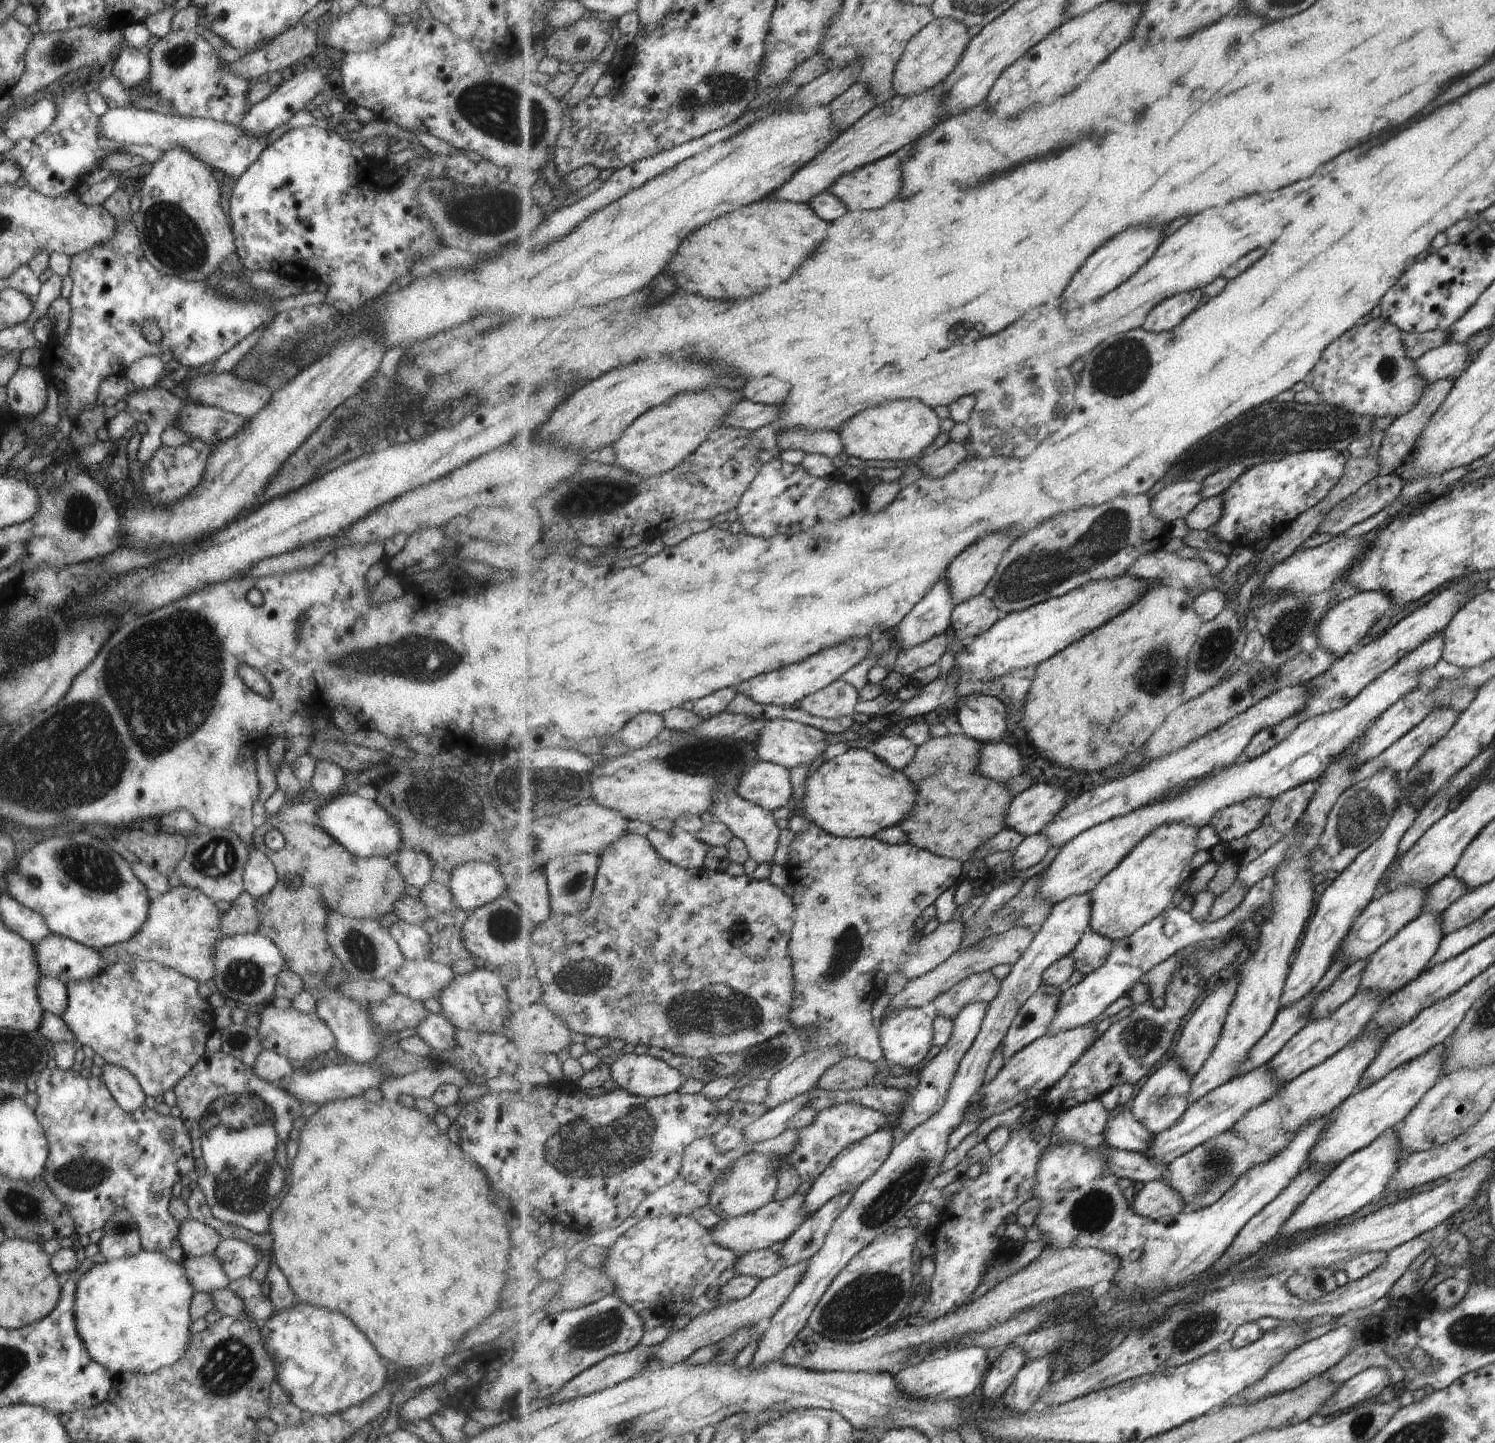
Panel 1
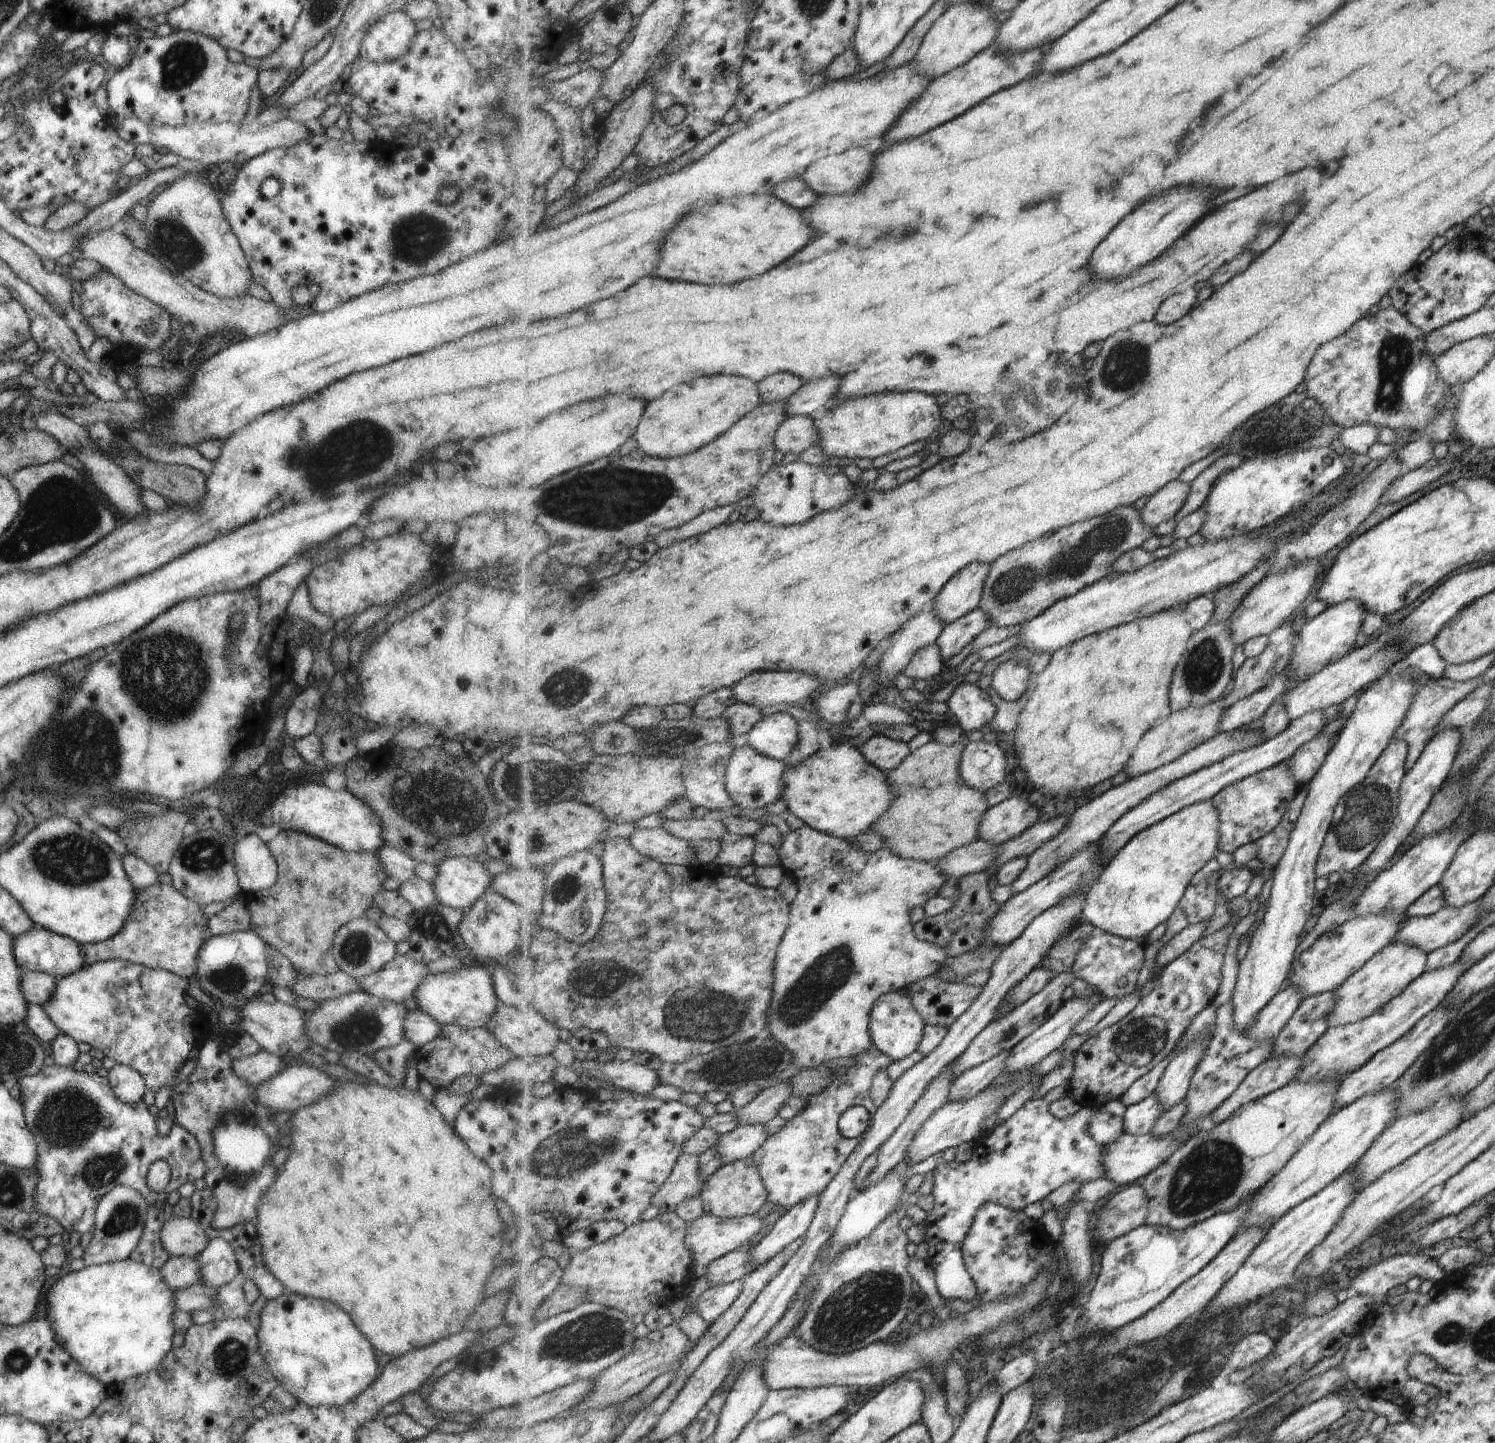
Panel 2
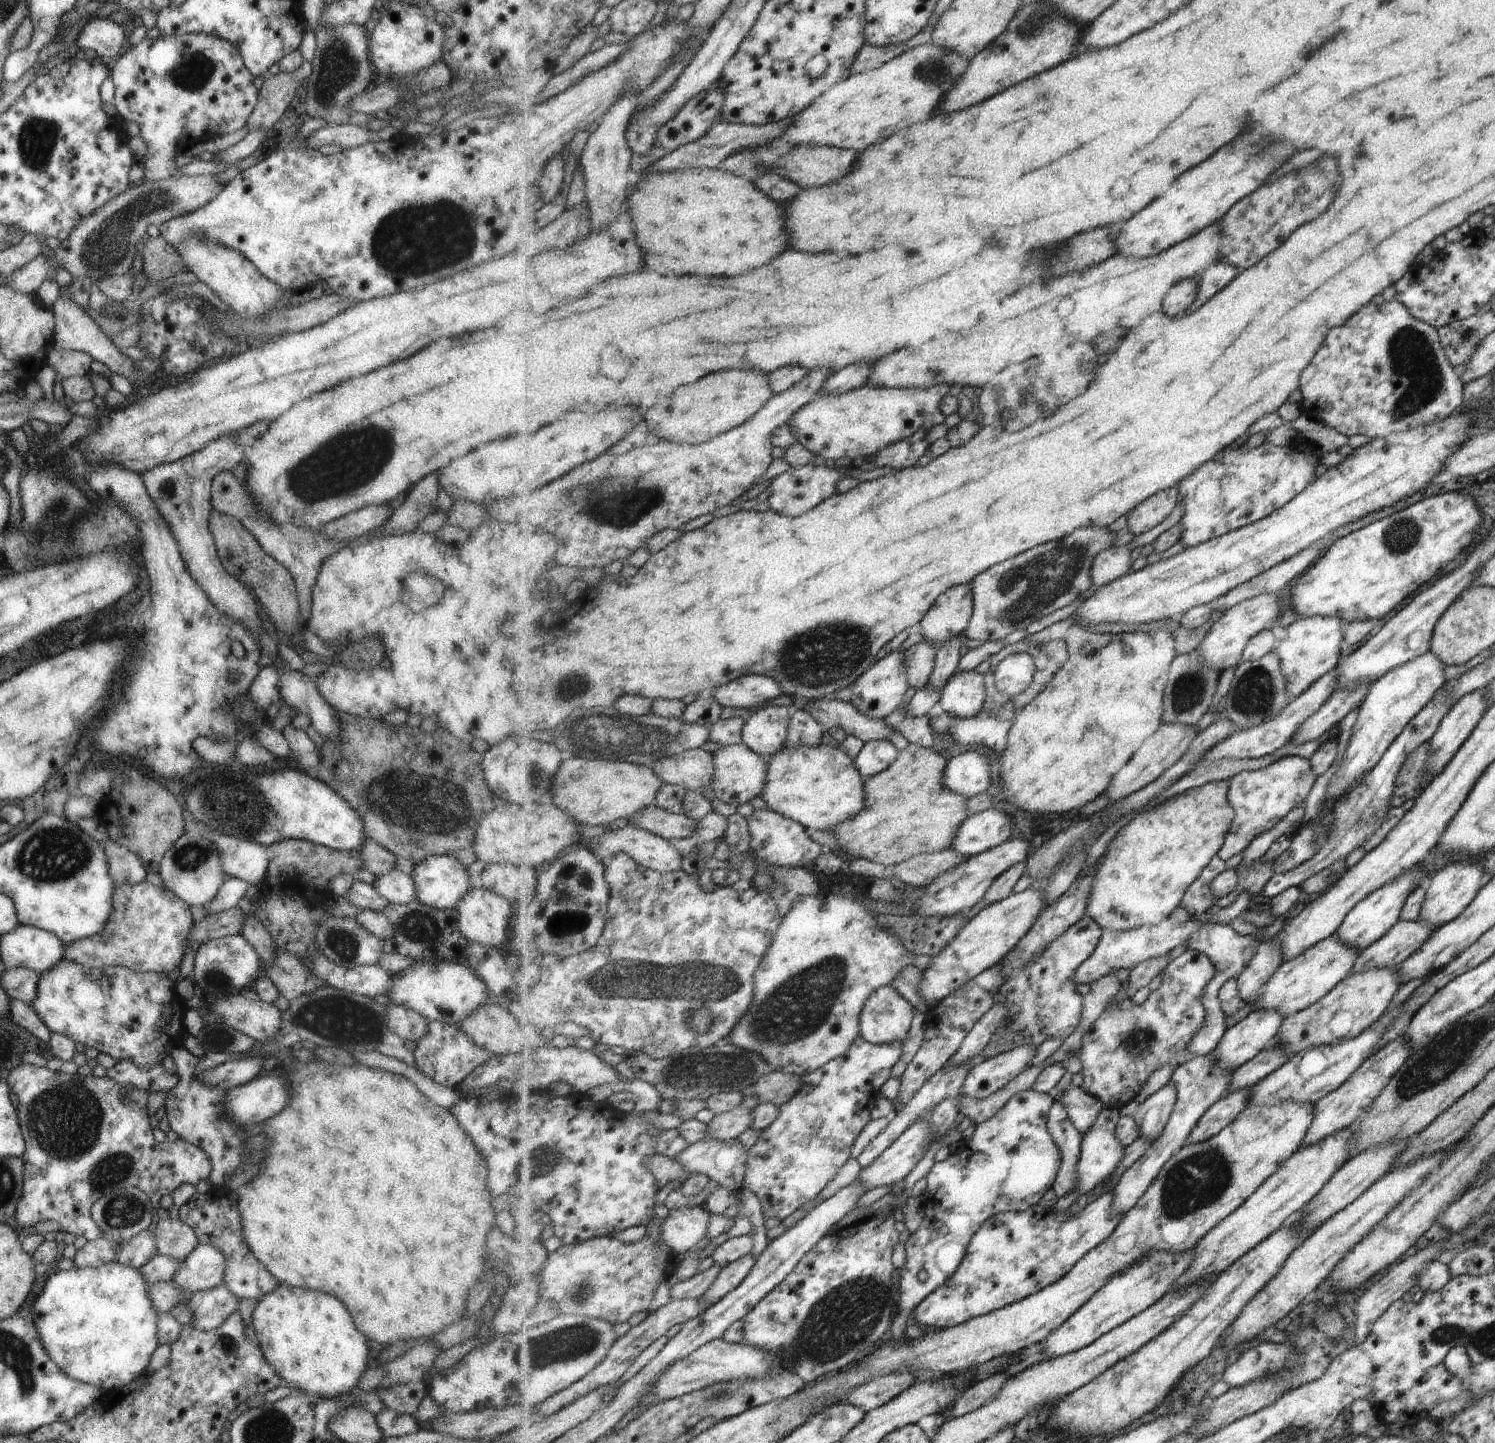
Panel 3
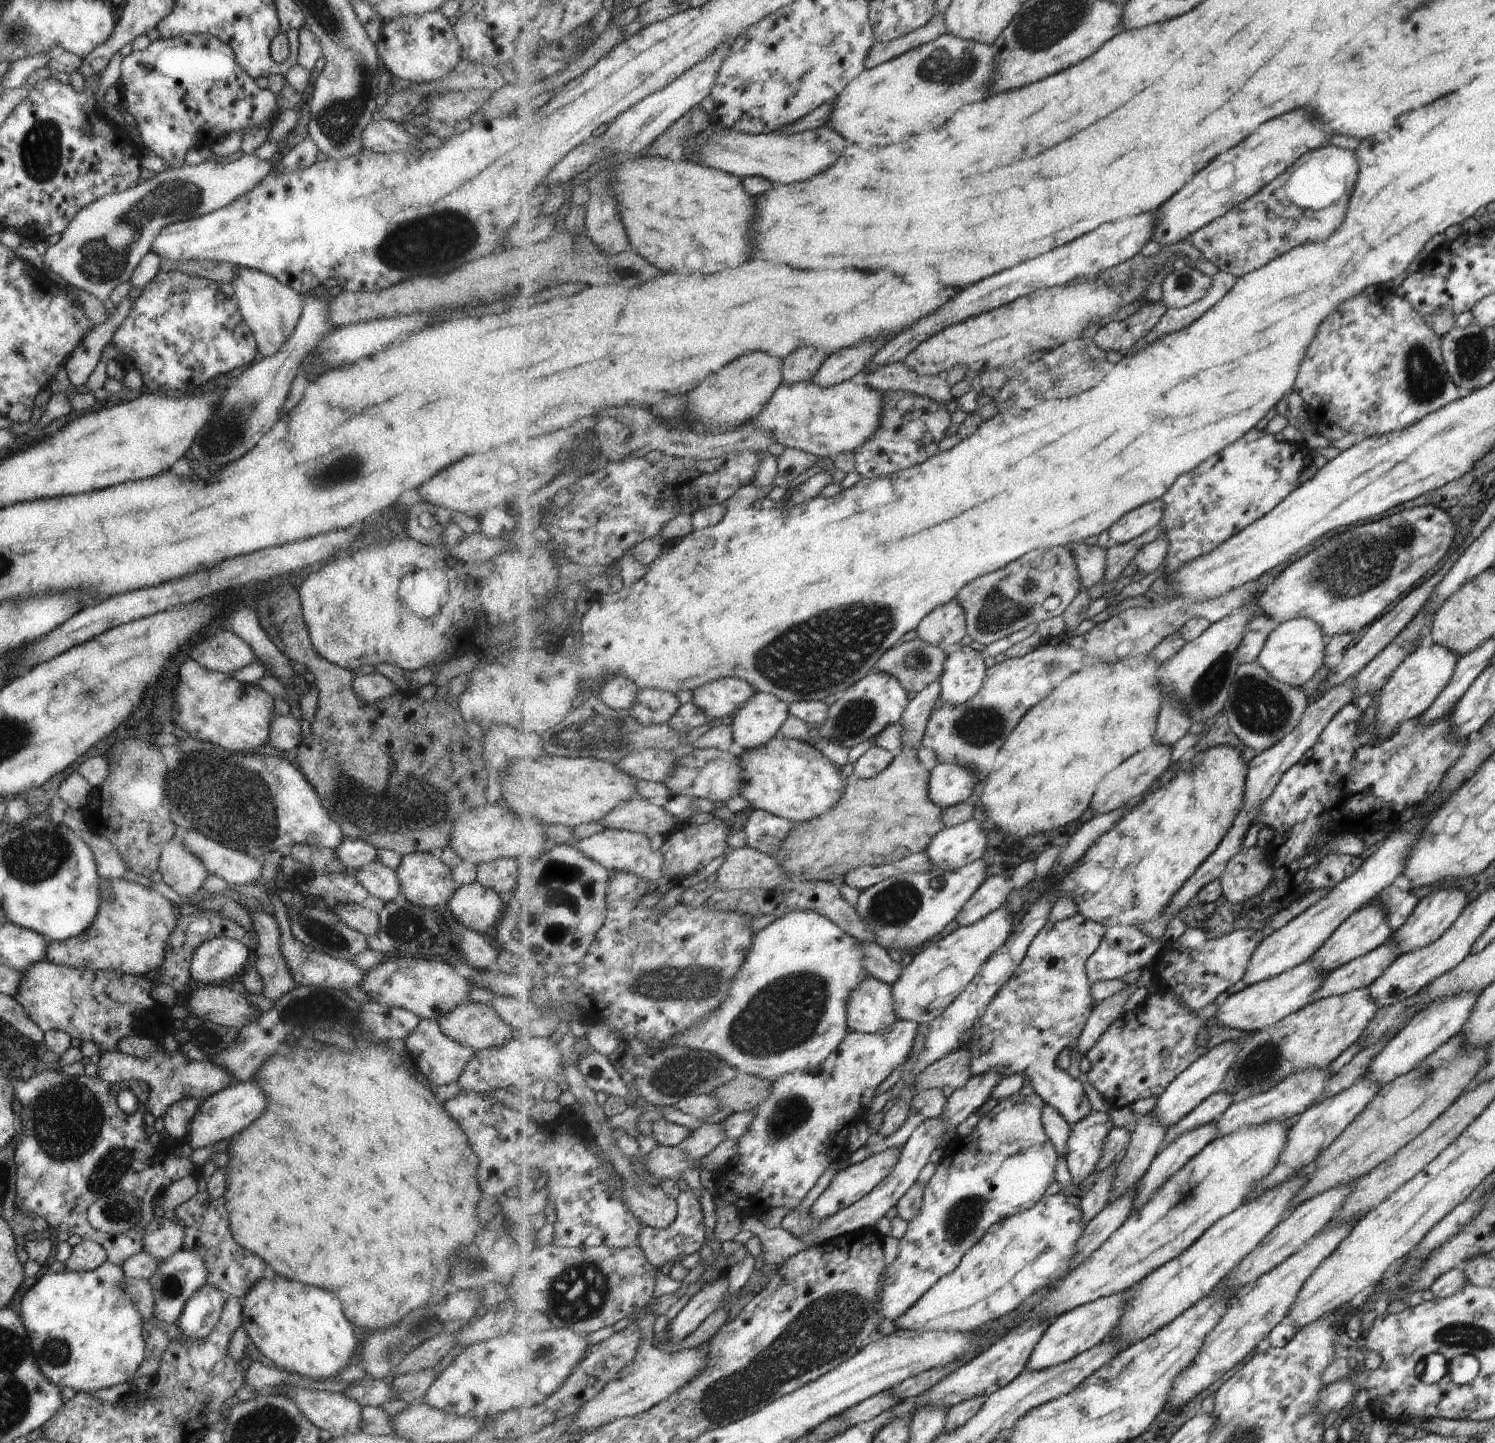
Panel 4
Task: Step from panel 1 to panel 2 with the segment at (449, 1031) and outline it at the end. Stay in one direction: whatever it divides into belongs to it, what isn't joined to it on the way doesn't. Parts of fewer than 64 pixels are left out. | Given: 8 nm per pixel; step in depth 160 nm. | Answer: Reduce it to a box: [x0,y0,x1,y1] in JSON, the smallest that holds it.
[402,1008,440,1047]

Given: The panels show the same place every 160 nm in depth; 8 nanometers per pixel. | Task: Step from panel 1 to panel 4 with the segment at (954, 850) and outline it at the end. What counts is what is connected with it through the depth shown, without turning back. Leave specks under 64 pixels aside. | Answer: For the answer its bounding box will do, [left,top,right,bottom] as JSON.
[773,747,947,881]

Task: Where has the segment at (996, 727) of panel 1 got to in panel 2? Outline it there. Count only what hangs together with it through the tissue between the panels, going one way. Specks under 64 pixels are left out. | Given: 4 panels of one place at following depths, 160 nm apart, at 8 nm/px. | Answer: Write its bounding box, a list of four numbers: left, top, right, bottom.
[946,681,997,737]

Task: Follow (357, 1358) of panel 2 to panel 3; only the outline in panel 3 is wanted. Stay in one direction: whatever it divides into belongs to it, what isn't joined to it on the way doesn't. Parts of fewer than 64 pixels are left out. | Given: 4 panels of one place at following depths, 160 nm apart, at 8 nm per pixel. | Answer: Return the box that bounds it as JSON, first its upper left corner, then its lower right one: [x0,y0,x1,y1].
[251,1283,367,1399]

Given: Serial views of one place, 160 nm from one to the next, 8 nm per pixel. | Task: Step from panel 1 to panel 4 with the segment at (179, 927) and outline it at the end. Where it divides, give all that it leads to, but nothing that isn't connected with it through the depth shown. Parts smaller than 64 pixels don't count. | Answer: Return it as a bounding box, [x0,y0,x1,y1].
[44,877,180,976]

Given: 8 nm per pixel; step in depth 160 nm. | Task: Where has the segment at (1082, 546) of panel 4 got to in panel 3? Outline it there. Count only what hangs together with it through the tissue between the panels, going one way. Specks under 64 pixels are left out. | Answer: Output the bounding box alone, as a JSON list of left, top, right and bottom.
[1091,545,1131,587]

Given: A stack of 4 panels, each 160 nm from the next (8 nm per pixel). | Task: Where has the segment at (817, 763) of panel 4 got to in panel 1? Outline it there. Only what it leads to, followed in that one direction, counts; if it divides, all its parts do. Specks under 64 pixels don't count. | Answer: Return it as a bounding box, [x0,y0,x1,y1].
[794,749,919,839]

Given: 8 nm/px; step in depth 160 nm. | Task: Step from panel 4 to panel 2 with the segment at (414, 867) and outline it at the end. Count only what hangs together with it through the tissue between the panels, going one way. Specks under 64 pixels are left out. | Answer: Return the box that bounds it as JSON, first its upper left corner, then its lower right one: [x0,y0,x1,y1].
[431,855,492,911]

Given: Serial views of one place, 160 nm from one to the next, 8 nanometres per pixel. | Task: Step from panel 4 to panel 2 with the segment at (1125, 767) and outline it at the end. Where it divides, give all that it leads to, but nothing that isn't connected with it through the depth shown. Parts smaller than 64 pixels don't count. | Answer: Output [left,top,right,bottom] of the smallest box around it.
[1123,697,1226,779]

